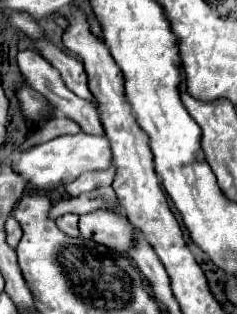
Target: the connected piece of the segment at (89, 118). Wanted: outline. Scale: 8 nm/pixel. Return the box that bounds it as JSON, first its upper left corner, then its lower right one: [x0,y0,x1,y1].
[17,50,105,136]

